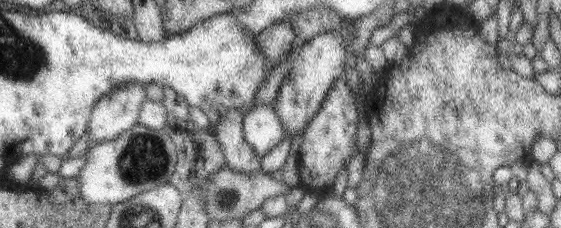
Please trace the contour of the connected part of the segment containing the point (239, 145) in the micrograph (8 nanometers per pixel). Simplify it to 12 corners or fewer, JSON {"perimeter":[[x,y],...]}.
{"perimeter":[[239,109],[209,130],[225,167],[242,175],[261,171],[242,137]]}

